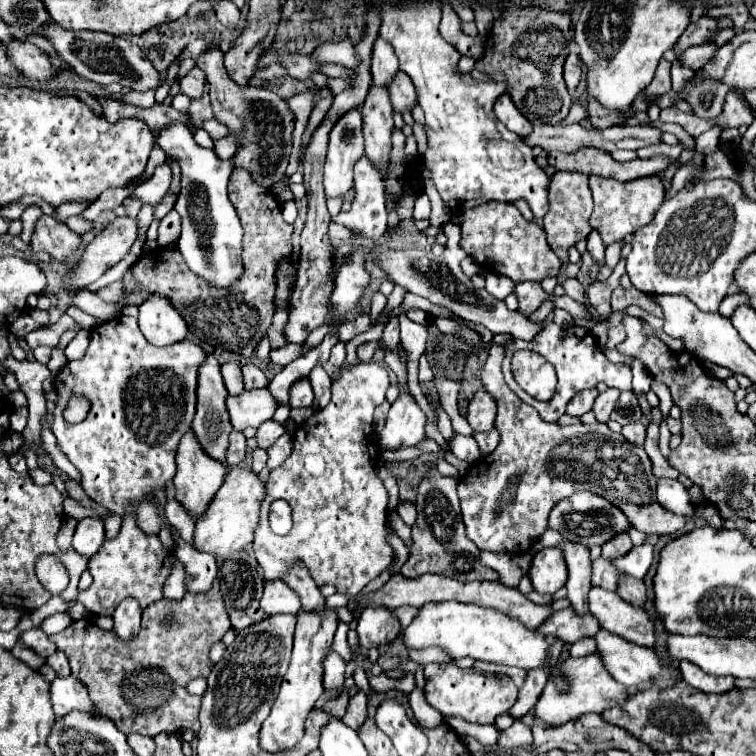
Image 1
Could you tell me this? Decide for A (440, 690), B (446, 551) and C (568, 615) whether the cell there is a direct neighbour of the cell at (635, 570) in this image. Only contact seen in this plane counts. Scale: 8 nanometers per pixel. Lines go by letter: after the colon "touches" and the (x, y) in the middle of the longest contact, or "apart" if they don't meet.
A: apart
B: apart
C: apart

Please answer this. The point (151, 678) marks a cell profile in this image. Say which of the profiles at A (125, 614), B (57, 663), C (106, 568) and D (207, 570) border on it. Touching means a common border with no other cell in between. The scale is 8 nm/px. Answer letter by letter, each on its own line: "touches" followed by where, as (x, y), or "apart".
A: touches (132, 638)
B: touches (67, 659)
C: touches (153, 603)
D: touches (202, 592)

